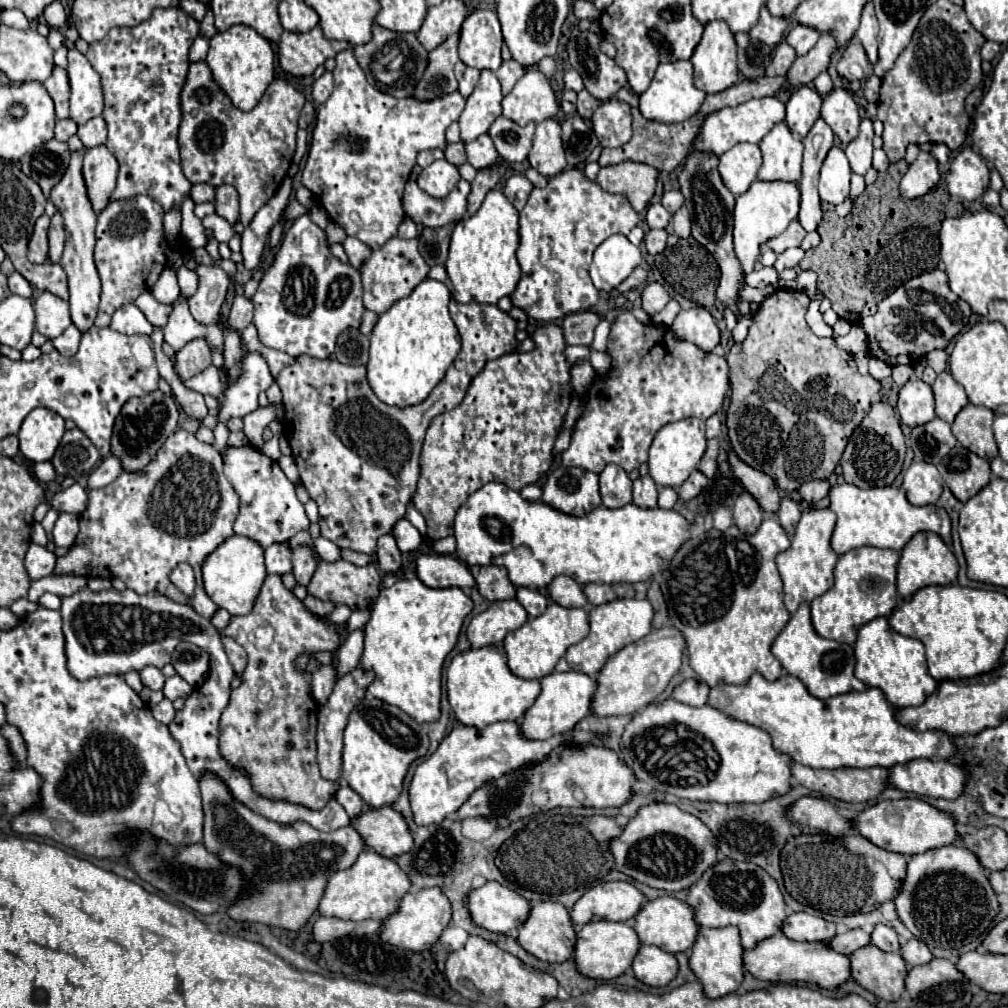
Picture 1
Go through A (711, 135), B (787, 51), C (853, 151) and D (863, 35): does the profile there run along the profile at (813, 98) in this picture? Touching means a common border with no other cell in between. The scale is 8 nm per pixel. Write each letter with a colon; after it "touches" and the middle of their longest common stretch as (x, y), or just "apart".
A: touches (784, 112)
B: apart
C: apart
D: apart

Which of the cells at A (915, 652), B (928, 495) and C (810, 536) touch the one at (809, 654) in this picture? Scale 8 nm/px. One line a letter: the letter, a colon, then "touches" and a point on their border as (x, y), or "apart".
A: touches (854, 667)
B: apart
C: touches (799, 606)

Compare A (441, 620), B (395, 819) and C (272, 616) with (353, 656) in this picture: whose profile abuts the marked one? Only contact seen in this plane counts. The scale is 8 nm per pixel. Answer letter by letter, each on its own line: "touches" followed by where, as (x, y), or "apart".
A: touches (362, 646)
B: apart
C: touches (339, 644)

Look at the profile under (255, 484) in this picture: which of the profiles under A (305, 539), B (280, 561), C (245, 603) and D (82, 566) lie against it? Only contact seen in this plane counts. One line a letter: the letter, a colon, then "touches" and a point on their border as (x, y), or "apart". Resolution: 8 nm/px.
A: touches (296, 533)
B: touches (275, 543)
C: touches (250, 539)
D: touches (235, 491)

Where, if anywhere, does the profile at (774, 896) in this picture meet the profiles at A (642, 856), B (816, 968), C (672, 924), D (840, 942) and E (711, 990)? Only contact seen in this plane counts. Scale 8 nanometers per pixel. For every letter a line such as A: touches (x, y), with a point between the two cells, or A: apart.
A: touches (700, 877)
B: touches (762, 939)
C: touches (691, 909)
D: apart
E: touches (724, 927)

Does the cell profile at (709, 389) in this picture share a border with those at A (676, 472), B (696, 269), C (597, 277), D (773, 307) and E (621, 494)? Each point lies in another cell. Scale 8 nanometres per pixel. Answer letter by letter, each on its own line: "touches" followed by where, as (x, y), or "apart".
A: touches (664, 425)
B: apart
C: apart
D: touches (728, 375)
E: touches (616, 464)

